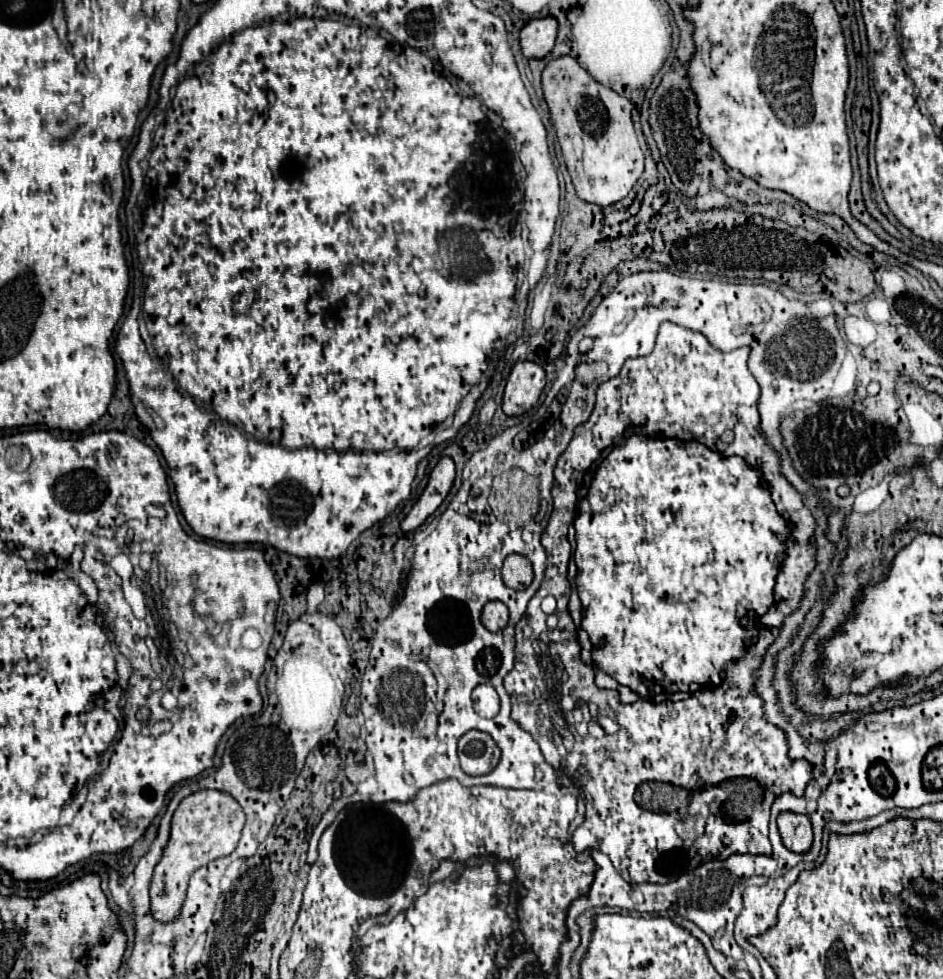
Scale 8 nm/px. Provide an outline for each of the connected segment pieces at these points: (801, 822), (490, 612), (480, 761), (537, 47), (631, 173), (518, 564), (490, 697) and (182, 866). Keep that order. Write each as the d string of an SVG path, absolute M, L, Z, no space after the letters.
M782 812L778 816L778 830L784 846L792 852L804 854L812 848L812 824L808 816L796 812Z
M488 602L482 610L482 624L490 632L502 632L508 624L508 608L502 602Z
M470 730L458 740L458 758L466 774L482 776L492 772L500 762L500 748L490 734Z
M554 18L530 20L520 32L520 48L526 58L544 58L556 40L558 22Z
M560 56L552 60L544 72L542 72L542 88L544 98L550 108L552 124L556 126L556 134L562 140L582 140L580 150L572 150L572 154L566 158L568 174L572 178L572 184L576 188L576 194L580 200L596 204L596 206L612 206L628 196L628 192L634 188L638 178L644 174L644 154L640 150L634 126L632 126L632 102L620 94L616 94L612 88L602 86L596 82L572 56Z
M510 554L502 566L502 580L512 590L528 588L534 580L530 560L526 556L520 556L520 554Z
M478 684L478 688L474 688L472 692L472 700L476 714L480 714L482 718L494 718L500 710L500 698L492 684Z
M202 790L196 794L186 796L174 812L172 818L172 832L168 846L164 850L162 860L154 868L152 884L150 884L150 912L158 922L174 922L182 910L186 900L186 886L190 874L216 858L230 854L238 840L244 826L244 812L240 804L218 790Z

